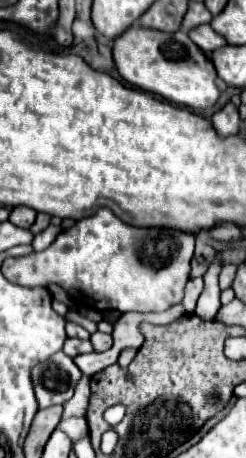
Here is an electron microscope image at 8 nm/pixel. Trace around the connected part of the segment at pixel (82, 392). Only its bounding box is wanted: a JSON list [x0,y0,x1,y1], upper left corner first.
[62,376,90,418]

